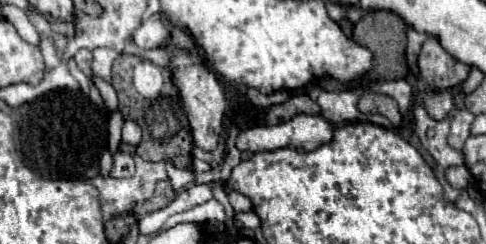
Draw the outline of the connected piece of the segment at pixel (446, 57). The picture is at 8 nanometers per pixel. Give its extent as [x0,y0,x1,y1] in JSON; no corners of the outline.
[418,37,470,89]

